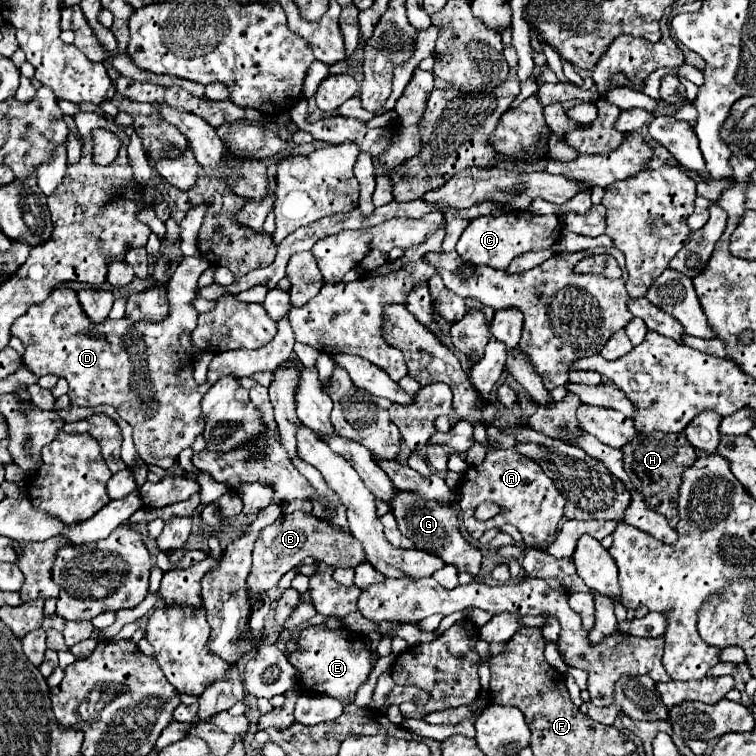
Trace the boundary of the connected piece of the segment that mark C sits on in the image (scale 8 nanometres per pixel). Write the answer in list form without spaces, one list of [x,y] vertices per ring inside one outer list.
[[[509,211],[501,217],[473,219],[461,233],[457,253],[463,261],[473,265],[487,265],[493,269],[505,269],[509,263],[527,251],[549,249],[561,237],[561,221],[557,215],[535,215],[531,211]]]

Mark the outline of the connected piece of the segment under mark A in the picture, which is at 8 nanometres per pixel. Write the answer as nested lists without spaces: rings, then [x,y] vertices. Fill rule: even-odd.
[[[473,423],[473,429],[475,429],[473,431],[475,441],[485,445],[487,455],[485,455],[485,461],[481,465],[471,465],[461,475],[461,483],[459,483],[461,499],[457,501],[457,505],[461,509],[463,527],[467,529],[467,533],[473,539],[479,539],[483,535],[483,531],[511,523],[521,531],[527,547],[545,547],[545,543],[553,541],[553,535],[557,531],[557,523],[563,517],[565,497],[557,491],[555,483],[543,473],[543,469],[533,459],[525,459],[523,455],[517,453],[515,447],[493,449],[485,437],[483,423]],[[485,501],[499,505],[501,511],[489,521],[479,521],[475,517],[475,509],[477,509],[477,505],[481,505]]]

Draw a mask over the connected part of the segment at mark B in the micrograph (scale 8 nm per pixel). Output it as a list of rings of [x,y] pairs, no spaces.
[[[295,511],[291,515],[283,513],[273,525],[265,527],[253,549],[253,569],[247,577],[249,605],[251,611],[263,605],[263,595],[277,585],[281,575],[301,563],[305,557],[313,557],[315,561],[323,561],[333,567],[357,567],[365,561],[365,551],[359,539],[353,539],[351,531],[337,531],[333,523],[321,523],[321,519],[313,519],[313,515],[305,515],[303,511]]]

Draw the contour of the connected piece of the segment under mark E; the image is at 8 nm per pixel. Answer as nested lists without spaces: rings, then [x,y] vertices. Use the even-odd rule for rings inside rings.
[[[309,627],[303,629],[299,639],[297,639],[297,651],[289,653],[289,663],[293,663],[295,671],[297,671],[297,689],[301,693],[321,693],[321,695],[329,695],[339,699],[343,705],[351,703],[355,697],[355,691],[361,683],[365,683],[365,679],[371,673],[371,657],[375,657],[375,653],[371,653],[361,635],[353,633],[345,627],[341,629],[325,629],[325,627]]]

